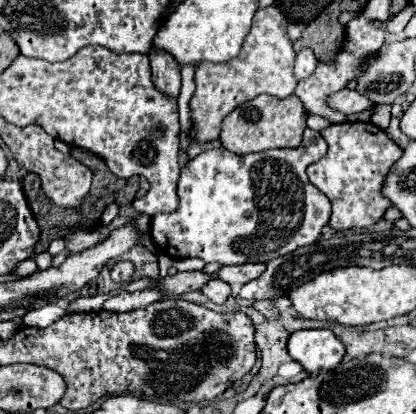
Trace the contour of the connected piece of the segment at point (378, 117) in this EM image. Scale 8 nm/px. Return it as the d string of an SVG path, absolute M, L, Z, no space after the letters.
M376 105L370 121L378 128L385 131L391 119L391 105Z

